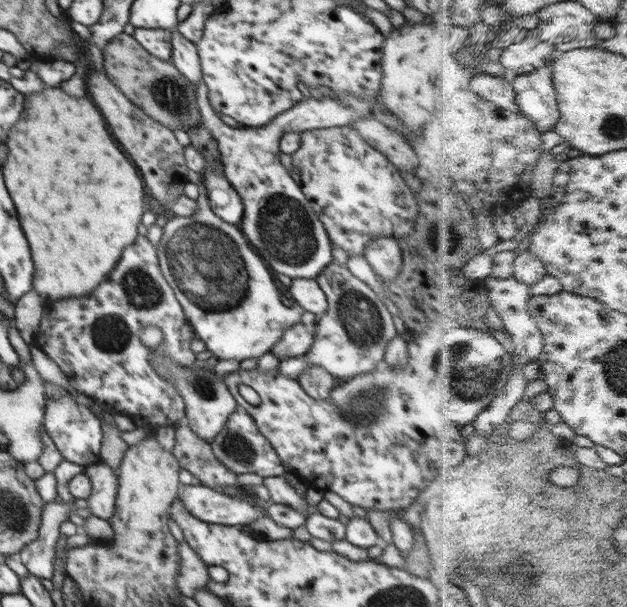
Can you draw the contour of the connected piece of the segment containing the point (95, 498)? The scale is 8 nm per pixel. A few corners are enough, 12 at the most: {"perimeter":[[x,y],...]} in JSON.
{"perimeter":[[104,461],[85,466],[93,490],[91,515],[110,520],[118,470]]}

